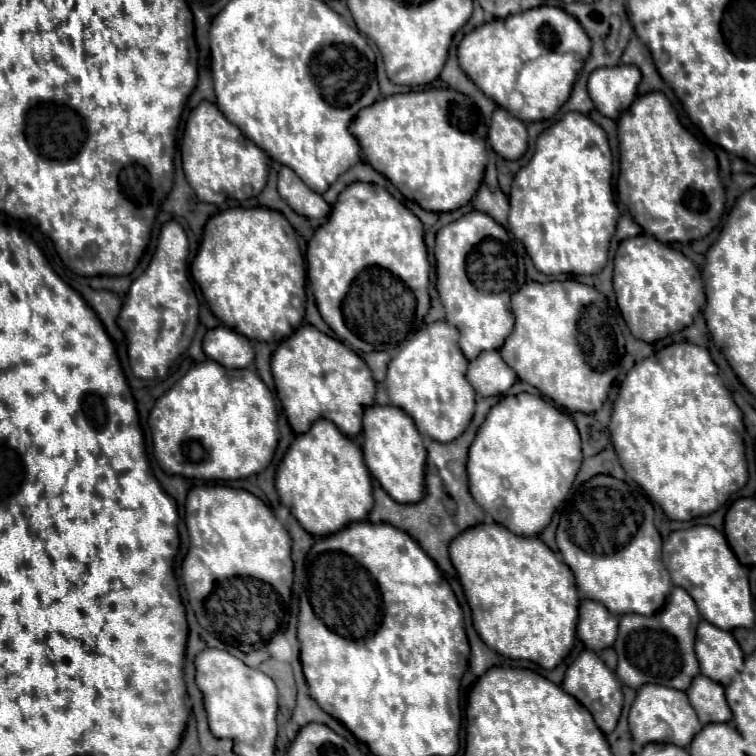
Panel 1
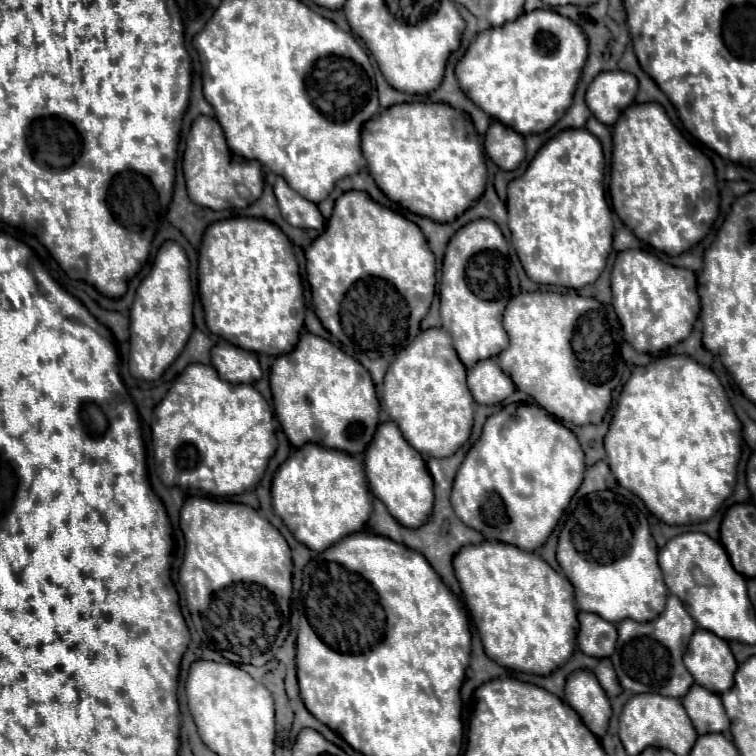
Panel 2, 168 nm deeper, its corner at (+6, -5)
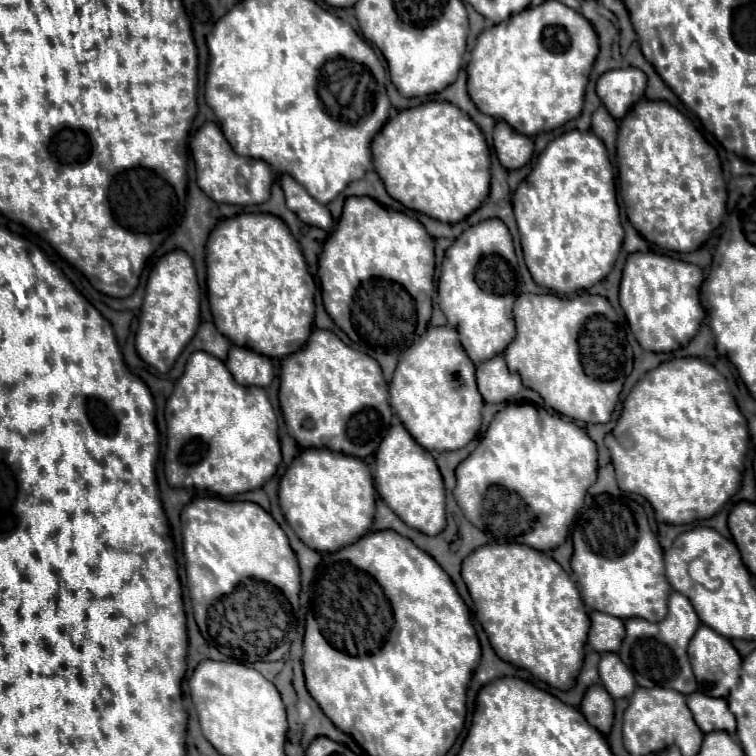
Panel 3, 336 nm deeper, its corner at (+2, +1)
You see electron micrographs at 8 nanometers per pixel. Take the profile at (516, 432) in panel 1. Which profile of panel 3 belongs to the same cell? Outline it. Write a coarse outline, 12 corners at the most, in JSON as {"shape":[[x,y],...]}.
{"shape":[[510,402],[456,468],[454,498],[496,542],[566,540],[596,444]]}

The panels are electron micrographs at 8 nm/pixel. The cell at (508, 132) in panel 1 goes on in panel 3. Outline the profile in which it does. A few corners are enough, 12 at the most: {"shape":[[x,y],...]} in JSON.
{"shape":[[496,122],[494,150],[506,170],[532,158],[526,134]]}

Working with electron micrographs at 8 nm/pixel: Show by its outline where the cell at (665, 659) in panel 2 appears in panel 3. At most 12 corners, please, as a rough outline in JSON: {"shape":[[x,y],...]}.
{"shape":[[672,592],[660,622],[626,620],[618,656],[638,686],[696,690],[686,646],[700,620]]}

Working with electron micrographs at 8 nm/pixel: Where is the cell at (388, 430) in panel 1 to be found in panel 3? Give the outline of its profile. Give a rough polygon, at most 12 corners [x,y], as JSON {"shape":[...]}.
{"shape":[[402,424],[376,450],[374,484],[402,522],[446,526],[444,480]]}

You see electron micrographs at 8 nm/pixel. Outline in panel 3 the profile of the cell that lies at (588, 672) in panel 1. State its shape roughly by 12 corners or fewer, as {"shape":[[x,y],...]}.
{"shape":[[590,686],[580,710],[596,730],[610,732],[614,700]]}

